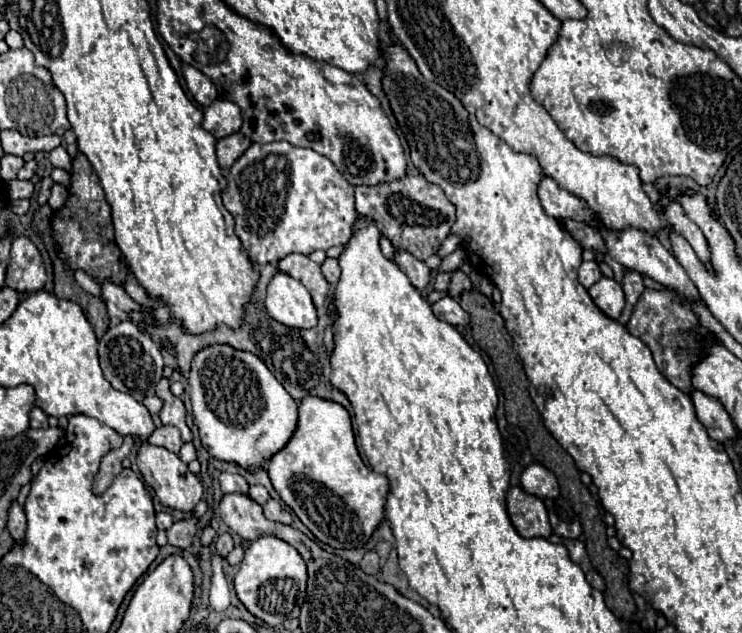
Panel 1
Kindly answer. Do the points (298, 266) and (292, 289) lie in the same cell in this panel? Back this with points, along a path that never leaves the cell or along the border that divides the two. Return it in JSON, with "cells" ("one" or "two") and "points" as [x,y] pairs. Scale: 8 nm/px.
{"cells":"two","points":[[278,271],[289,274],[295,280],[299,280],[307,288],[309,294],[311,294],[316,308]]}

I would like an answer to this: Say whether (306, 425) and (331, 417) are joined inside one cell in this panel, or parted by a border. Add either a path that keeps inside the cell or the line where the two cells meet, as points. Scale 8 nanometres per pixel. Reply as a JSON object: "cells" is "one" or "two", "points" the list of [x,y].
{"cells":"one","points":[[318,418]]}

